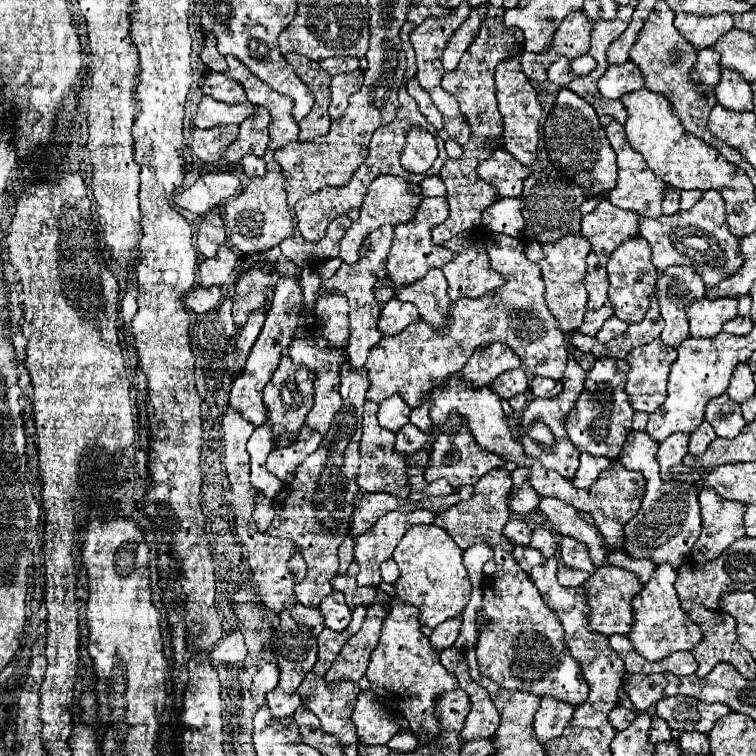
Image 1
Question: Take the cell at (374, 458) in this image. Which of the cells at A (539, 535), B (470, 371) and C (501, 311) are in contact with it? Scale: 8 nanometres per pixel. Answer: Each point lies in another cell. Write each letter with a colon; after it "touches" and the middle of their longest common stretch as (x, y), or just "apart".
A: apart
B: apart
C: touches (372, 400)

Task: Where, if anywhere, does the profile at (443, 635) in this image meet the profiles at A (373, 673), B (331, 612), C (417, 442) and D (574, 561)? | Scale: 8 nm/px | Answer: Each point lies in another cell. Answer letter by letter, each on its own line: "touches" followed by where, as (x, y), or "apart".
A: touches (432, 646)
B: apart
C: apart
D: apart

